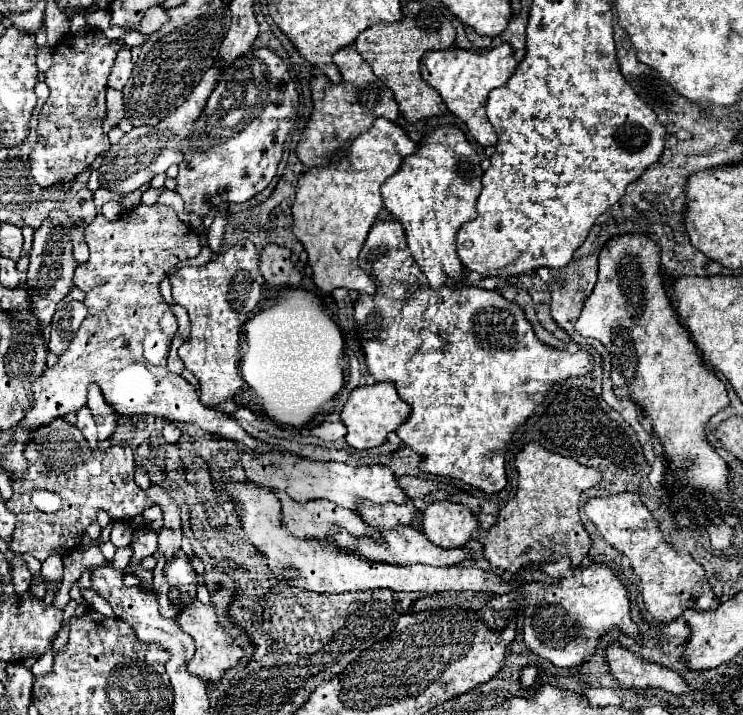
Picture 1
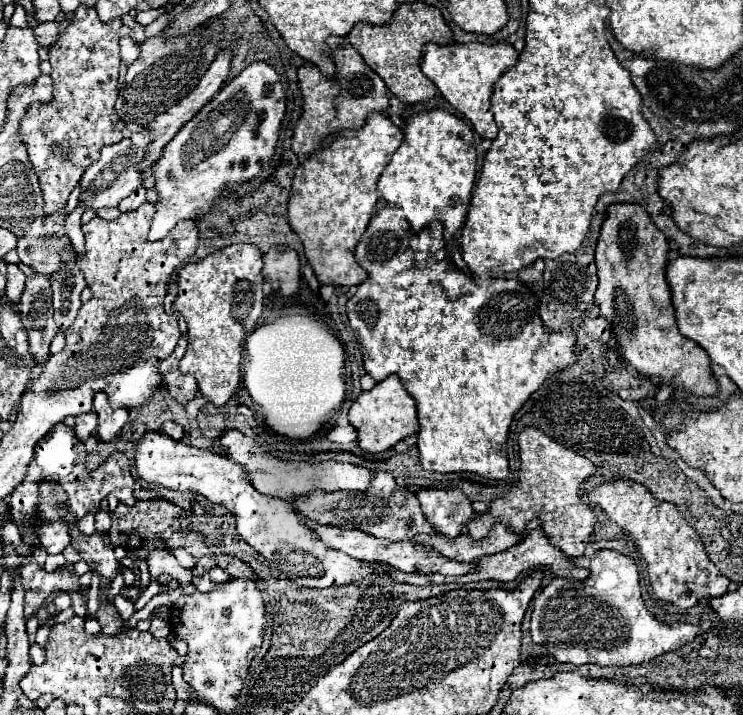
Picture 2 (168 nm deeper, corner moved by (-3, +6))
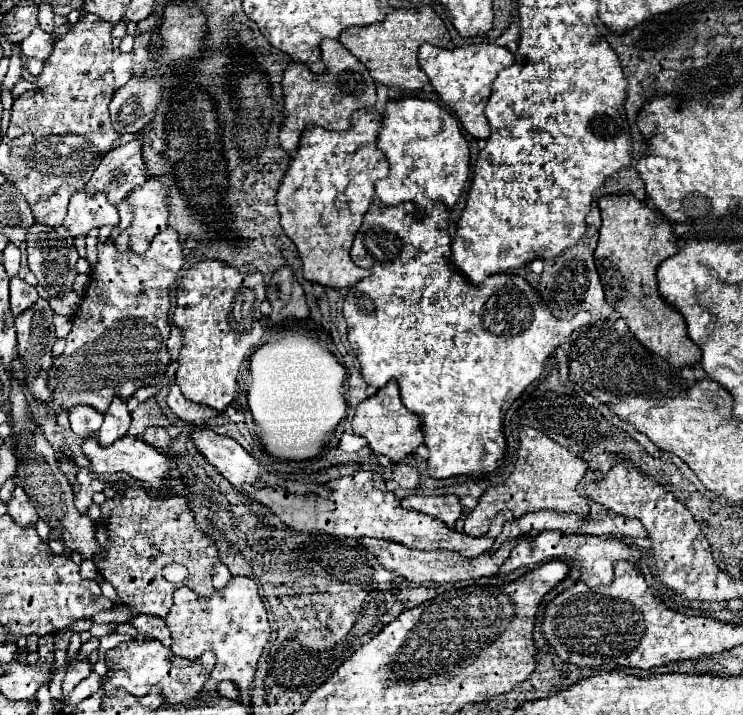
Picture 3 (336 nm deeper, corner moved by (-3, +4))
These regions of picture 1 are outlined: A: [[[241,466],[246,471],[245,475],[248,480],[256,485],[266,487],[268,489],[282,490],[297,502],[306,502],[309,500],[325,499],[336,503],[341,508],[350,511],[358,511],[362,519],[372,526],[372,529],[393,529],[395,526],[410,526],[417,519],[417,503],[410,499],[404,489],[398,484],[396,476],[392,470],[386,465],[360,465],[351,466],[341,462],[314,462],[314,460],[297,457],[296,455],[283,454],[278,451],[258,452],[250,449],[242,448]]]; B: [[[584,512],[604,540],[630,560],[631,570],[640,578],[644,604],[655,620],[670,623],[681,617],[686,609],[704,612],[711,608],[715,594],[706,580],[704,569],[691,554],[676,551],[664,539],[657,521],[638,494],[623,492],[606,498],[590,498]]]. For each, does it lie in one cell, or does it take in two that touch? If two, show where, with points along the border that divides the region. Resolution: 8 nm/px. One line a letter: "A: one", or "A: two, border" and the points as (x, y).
A: two, border (411, 499), (402, 503), (386, 501), (381, 504), (363, 500), (356, 507), (357, 510)
B: one

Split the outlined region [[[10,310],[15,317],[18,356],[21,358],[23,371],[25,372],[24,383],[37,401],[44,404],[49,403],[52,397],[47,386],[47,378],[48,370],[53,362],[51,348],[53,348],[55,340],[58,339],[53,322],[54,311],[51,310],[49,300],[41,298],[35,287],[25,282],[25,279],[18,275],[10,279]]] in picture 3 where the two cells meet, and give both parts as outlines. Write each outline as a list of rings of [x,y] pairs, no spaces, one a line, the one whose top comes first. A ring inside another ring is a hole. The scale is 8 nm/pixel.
[[[18,275],[10,279],[10,310],[13,317],[33,306],[39,297],[35,287],[25,282],[25,279]]]
[[[39,297],[33,306],[21,312],[15,317],[14,325],[16,330],[16,342],[18,347],[18,356],[23,364],[25,372],[24,383],[32,392],[37,401],[44,404],[49,403],[51,393],[47,386],[48,370],[53,362],[52,349],[55,344],[56,337],[55,325],[53,322],[54,311],[51,310],[49,300]]]

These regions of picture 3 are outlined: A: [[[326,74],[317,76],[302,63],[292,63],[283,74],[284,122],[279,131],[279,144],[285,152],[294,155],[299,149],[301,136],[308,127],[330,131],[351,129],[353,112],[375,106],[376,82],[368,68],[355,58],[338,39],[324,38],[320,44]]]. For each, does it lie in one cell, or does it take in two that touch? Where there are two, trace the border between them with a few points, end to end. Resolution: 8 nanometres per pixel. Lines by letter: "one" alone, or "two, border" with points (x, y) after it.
A: one

